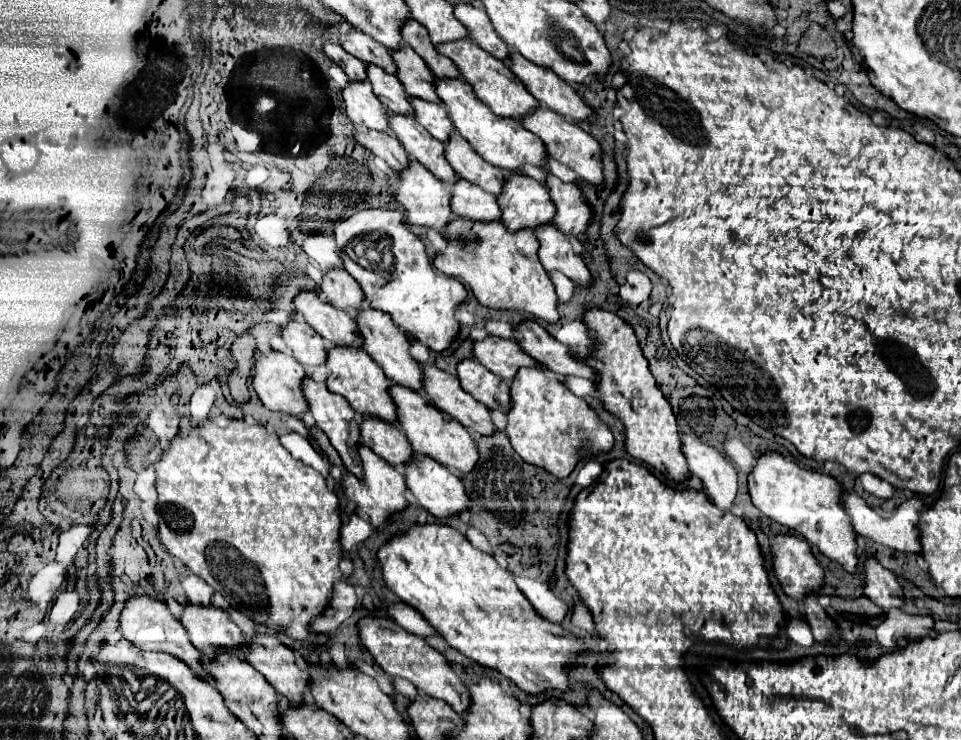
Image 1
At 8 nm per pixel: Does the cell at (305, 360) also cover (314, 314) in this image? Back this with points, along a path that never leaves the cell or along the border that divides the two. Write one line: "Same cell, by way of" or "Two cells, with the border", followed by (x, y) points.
Two cells, with the border (295, 312), (299, 313), (307, 321), (307, 324), (319, 336), (324, 338), (324, 341), (329, 346)

